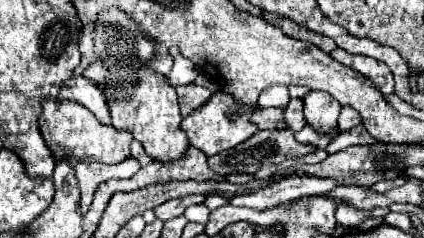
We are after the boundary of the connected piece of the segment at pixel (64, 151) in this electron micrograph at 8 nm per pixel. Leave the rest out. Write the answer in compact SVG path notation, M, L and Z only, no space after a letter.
M44 101L42 115L38 119L40 133L52 151L54 161L62 163L68 161L72 167L76 163L122 163L130 157L130 143L132 137L126 131L118 131L112 125L102 125L86 107L74 101Z

